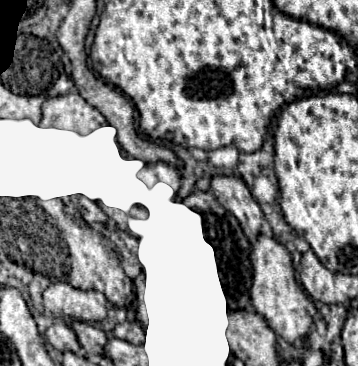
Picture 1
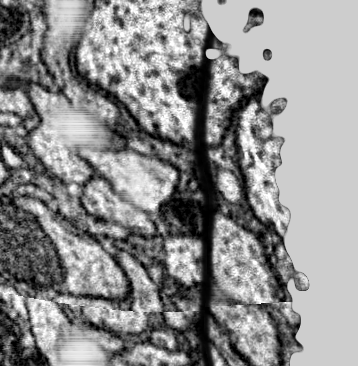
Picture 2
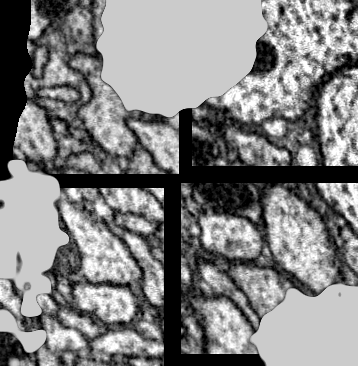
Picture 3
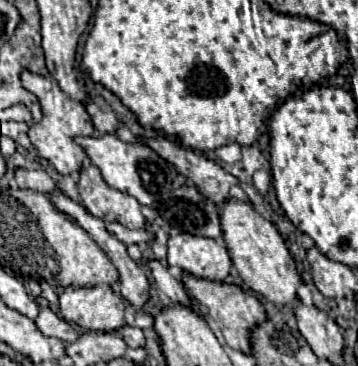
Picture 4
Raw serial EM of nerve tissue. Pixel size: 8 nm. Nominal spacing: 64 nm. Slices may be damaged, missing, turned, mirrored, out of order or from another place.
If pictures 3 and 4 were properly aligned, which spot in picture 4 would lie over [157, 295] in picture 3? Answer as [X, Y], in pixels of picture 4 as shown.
[141, 302]

